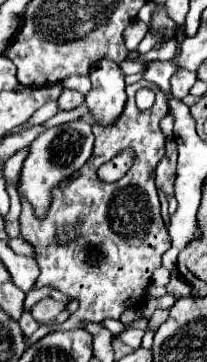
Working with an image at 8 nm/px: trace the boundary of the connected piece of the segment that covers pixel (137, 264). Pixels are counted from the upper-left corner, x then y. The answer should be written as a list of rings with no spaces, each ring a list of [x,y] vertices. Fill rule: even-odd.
[[[147,81],[127,85],[123,117],[119,117],[109,131],[93,131],[95,149],[91,159],[83,169],[79,169],[79,173],[75,173],[75,177],[71,177],[71,181],[65,181],[65,185],[53,193],[51,213],[45,219],[37,219],[31,215],[31,205],[21,199],[21,235],[35,247],[41,269],[35,285],[53,285],[81,303],[77,309],[77,323],[63,323],[55,329],[75,329],[83,319],[97,323],[105,319],[119,319],[125,309],[137,307],[151,283],[153,271],[161,267],[161,255],[171,247],[171,239],[161,219],[155,167],[165,155],[165,137],[161,133],[159,113],[165,117],[167,111],[167,97],[157,85]],[[141,87],[153,89],[157,95],[155,105],[147,111],[139,111],[135,105],[135,93]],[[121,149],[135,151],[131,169],[123,179],[103,183],[97,177],[97,169],[119,155]]]

